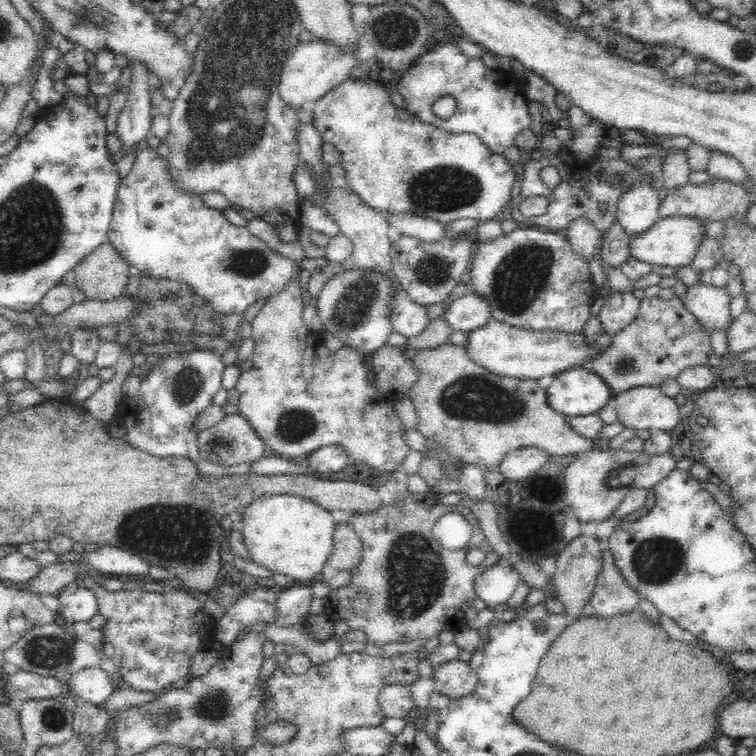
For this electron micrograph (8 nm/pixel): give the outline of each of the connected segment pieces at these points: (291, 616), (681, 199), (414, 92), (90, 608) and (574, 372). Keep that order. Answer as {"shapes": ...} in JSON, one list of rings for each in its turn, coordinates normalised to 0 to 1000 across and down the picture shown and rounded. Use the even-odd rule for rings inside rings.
{"shapes":[[[[392,772],[376,783],[369,783],[364,800],[366,813],[364,824],[368,828],[392,827],[399,815],[406,815],[411,804],[414,774]]],[[[950,237],[943,242],[934,242],[930,245],[907,242],[899,249],[882,251],[880,259],[873,265],[870,284],[873,284],[873,290],[899,286],[955,292],[958,288],[963,288],[963,286],[972,286],[972,288],[976,288],[976,286],[985,286],[987,275],[993,270],[995,266],[989,263],[989,255],[987,255],[984,246]]],[[[603,56],[577,61],[569,58],[566,69],[530,101],[524,116],[537,134],[536,144],[550,156],[601,177],[631,177],[655,204],[665,204],[669,196],[680,192],[680,184],[690,172],[704,167],[698,134],[688,106],[663,91],[643,89],[636,77],[616,74]],[[586,127],[601,128],[606,140],[602,149],[589,159],[571,147],[573,138]]],[[[89,776],[73,786],[77,791],[78,810],[89,823],[116,821],[130,810],[127,787],[114,776]]],[[[770,484],[731,496],[721,517],[725,534],[746,550],[786,548],[810,530],[799,501]]]]}

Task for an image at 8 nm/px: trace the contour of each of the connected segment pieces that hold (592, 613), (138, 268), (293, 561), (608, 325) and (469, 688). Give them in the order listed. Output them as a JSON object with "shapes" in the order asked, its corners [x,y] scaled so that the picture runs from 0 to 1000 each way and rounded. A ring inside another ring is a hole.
{"shapes":[[[[799,725],[800,745],[790,763],[783,788],[772,802],[772,816],[808,819],[835,811],[843,804],[847,787],[831,775],[812,745],[810,730]]],[[[190,192],[183,198],[175,228],[157,241],[142,320],[172,349],[176,360],[204,370],[235,372],[249,377],[249,382],[270,397],[284,415],[294,417],[319,417],[344,397],[351,398],[349,402],[357,399],[389,366],[397,372],[399,356],[396,347],[372,337],[325,300],[306,296],[294,284],[292,276],[270,271],[266,258],[241,255],[225,237],[221,212],[210,209],[206,197]]],[[[348,653],[340,657],[328,671],[323,672],[321,693],[319,701],[323,721],[329,738],[343,745],[354,755],[368,757],[385,767],[409,771],[414,765],[425,761],[425,755],[439,729],[439,709],[444,692],[459,692],[467,679],[459,676],[427,675],[421,667],[399,656],[384,653]]],[[[802,385],[800,402],[791,418],[798,448],[813,443],[839,425],[847,399],[837,386]]],[[[598,873],[579,881],[571,894],[575,913],[595,923],[619,921],[627,915],[632,896],[619,876]]]]}

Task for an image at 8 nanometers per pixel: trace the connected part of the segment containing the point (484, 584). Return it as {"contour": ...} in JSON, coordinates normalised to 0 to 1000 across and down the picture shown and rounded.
{"contour":[[[660,742],[630,762],[628,786],[644,803],[668,803],[688,767],[685,757],[677,749]]]}

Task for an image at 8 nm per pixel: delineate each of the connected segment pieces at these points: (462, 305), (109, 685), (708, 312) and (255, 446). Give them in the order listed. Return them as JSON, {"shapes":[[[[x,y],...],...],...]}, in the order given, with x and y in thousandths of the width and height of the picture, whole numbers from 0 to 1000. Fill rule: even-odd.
{"shapes":[[[[624,386],[604,394],[585,413],[585,422],[595,437],[624,437],[635,434],[648,421],[648,407],[643,397]]],[[[130,880],[98,888],[90,893],[89,903],[95,921],[108,930],[132,933],[151,913],[148,894]]],[[[923,374],[909,384],[903,401],[918,422],[940,442],[963,434],[968,422],[966,397],[966,388],[958,380]]],[[[317,546],[298,549],[283,563],[261,571],[259,586],[267,607],[299,616],[332,612],[354,599]]]]}

